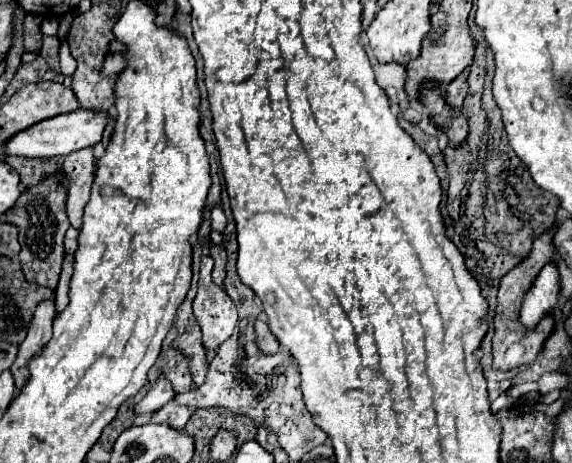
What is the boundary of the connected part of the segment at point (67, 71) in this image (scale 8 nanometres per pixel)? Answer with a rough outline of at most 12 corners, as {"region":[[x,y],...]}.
{"region":[[61,45],[61,73],[71,77],[75,73],[75,59]]}

